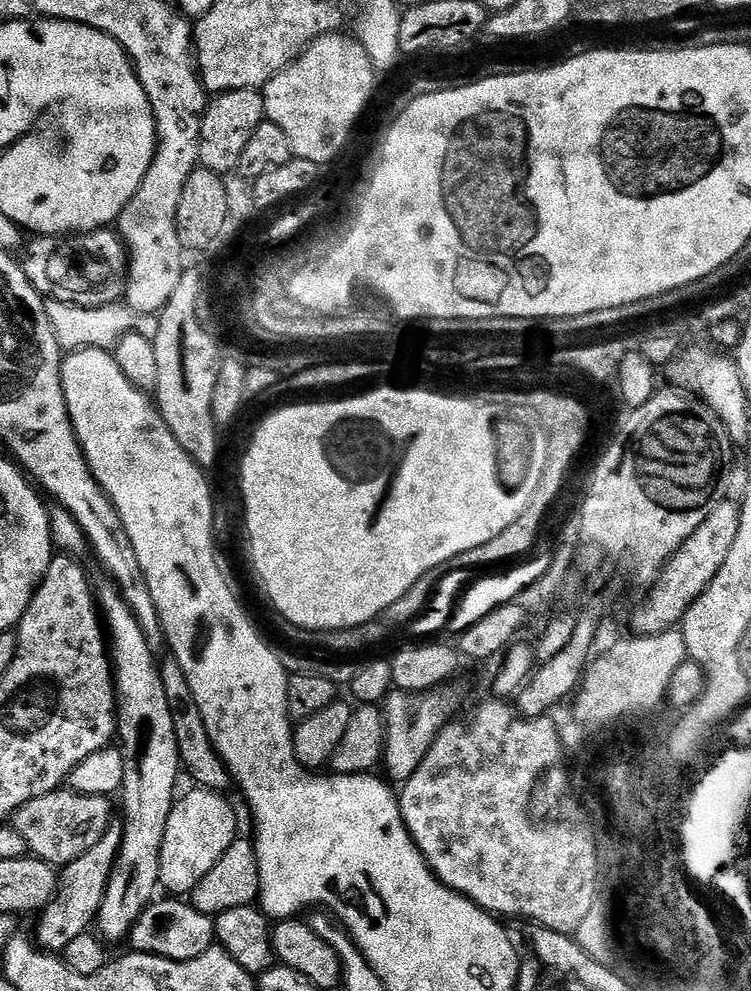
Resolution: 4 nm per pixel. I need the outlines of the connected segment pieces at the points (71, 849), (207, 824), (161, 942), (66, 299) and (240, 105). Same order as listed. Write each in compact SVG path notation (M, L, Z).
M57 790L26 802L26 806L16 811L10 824L23 847L29 848L35 859L53 866L63 866L86 854L86 850L102 838L114 820L112 802L107 796L81 796L71 790Z
M194 790L179 797L172 805L172 813L166 822L166 834L160 843L160 883L168 894L188 894L214 870L214 866L226 854L228 847L238 838L236 816L215 791Z
M180 898L157 899L148 905L138 918L130 933L131 951L150 956L161 956L166 960L193 960L213 947L216 928L213 917L207 916L193 908L191 903Z
M112 230L78 232L66 236L37 235L32 238L24 252L22 267L26 278L41 296L63 304L77 304L80 308L101 308L117 303L124 295L128 279L128 249L124 247L124 241L119 235Z
M255 88L213 95L202 118L199 163L212 172L235 173L240 166L242 150L246 150L246 142L250 142L254 130L258 130L258 126L265 123L265 120L264 97Z

